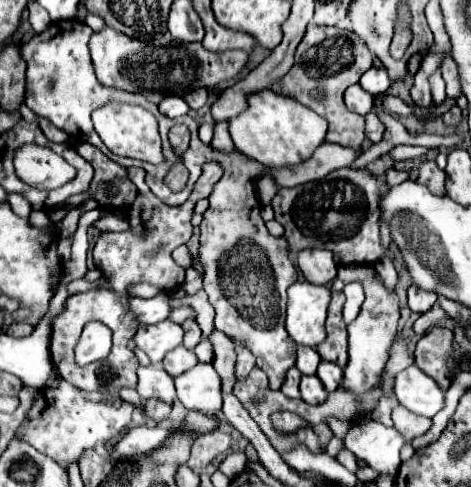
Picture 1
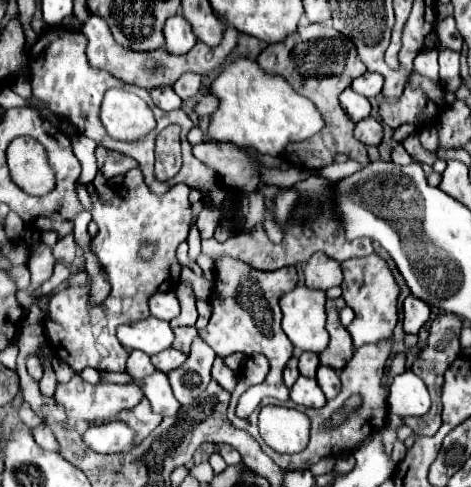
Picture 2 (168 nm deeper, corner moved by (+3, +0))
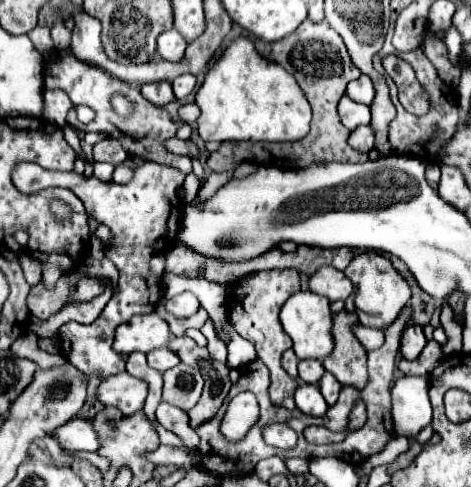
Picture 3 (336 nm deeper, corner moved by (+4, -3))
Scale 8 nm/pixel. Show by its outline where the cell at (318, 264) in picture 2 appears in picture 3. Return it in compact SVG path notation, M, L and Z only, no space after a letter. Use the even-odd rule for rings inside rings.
M320 266L312 276L310 276L310 290L328 298L330 302L334 300L346 300L352 294L352 282L344 276L344 272L334 270L334 266Z

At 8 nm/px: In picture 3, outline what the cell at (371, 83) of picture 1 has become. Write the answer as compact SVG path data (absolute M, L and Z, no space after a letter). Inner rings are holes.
M362 74L358 80L352 80L352 82L348 84L346 94L348 94L352 100L358 100L358 102L362 102L362 104L372 104L372 100L374 100L374 84L372 84L372 80L370 80L368 76Z

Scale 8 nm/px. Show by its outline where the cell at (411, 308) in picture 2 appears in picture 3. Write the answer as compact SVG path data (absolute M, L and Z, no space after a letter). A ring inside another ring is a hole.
M412 324L402 334L402 356L404 358L416 358L426 344L426 336L422 332L422 326Z

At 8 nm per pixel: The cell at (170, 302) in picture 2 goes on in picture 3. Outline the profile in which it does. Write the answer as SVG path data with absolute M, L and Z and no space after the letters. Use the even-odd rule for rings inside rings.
M182 292L174 298L168 298L164 302L164 308L166 308L166 312L170 312L176 318L188 318L198 310L198 300L192 292Z

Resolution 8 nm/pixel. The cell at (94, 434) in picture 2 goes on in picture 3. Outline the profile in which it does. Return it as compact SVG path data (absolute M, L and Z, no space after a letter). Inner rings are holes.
M74 418L70 424L58 428L54 436L62 448L72 450L72 452L78 452L78 450L98 452L100 448L100 440L98 440L94 426L82 418Z

